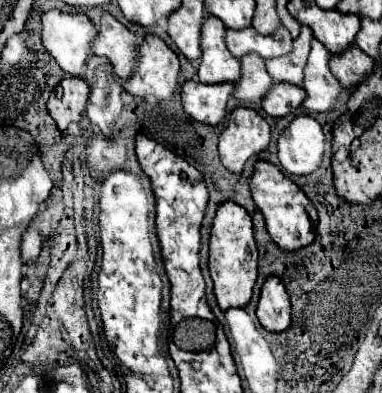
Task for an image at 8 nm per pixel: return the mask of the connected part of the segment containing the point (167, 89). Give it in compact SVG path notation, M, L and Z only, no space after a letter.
M145 35L137 53L135 75L123 81L123 89L139 97L155 95L157 99L169 99L177 87L179 75L175 51L169 49L161 37Z

